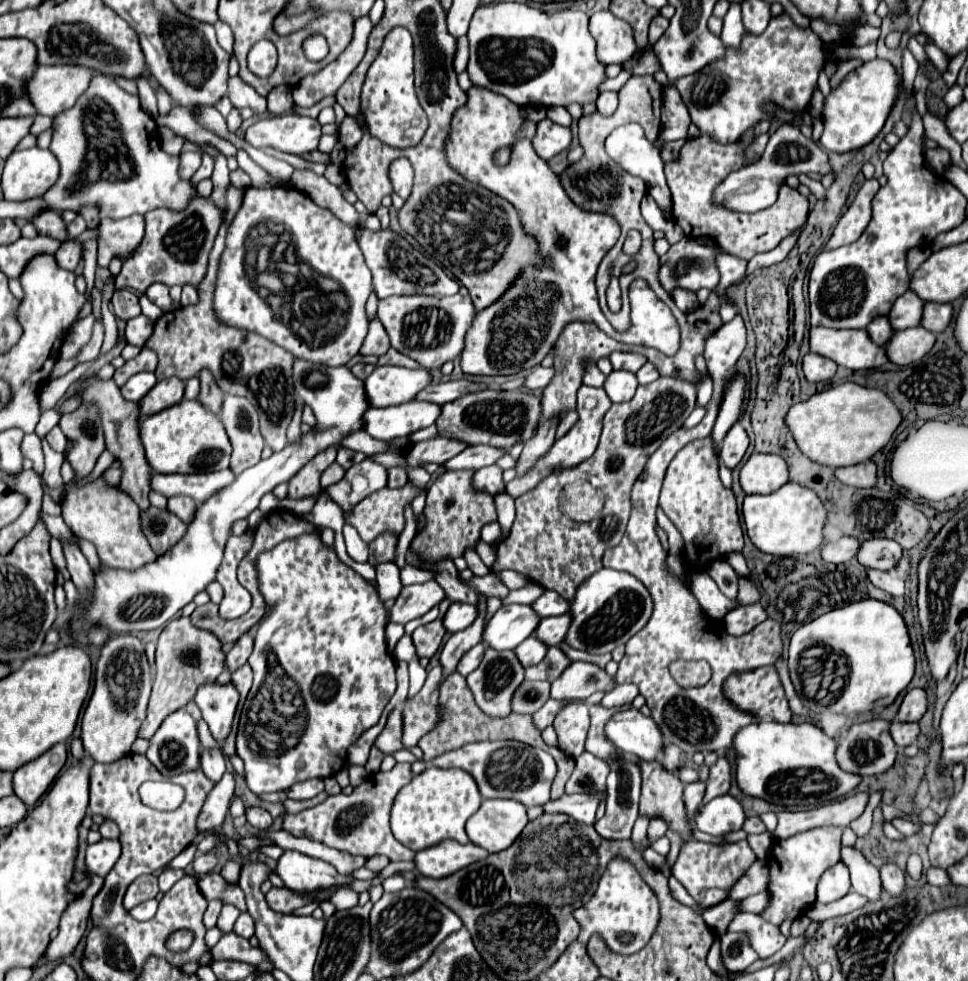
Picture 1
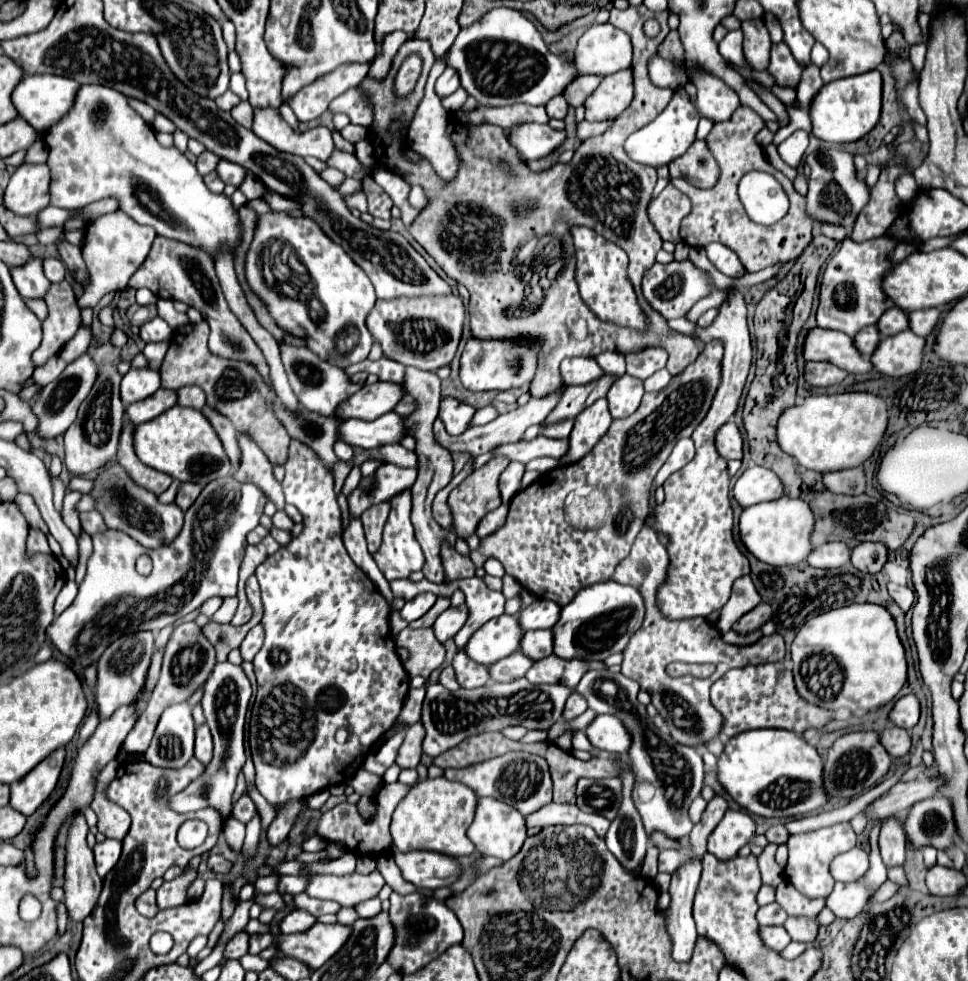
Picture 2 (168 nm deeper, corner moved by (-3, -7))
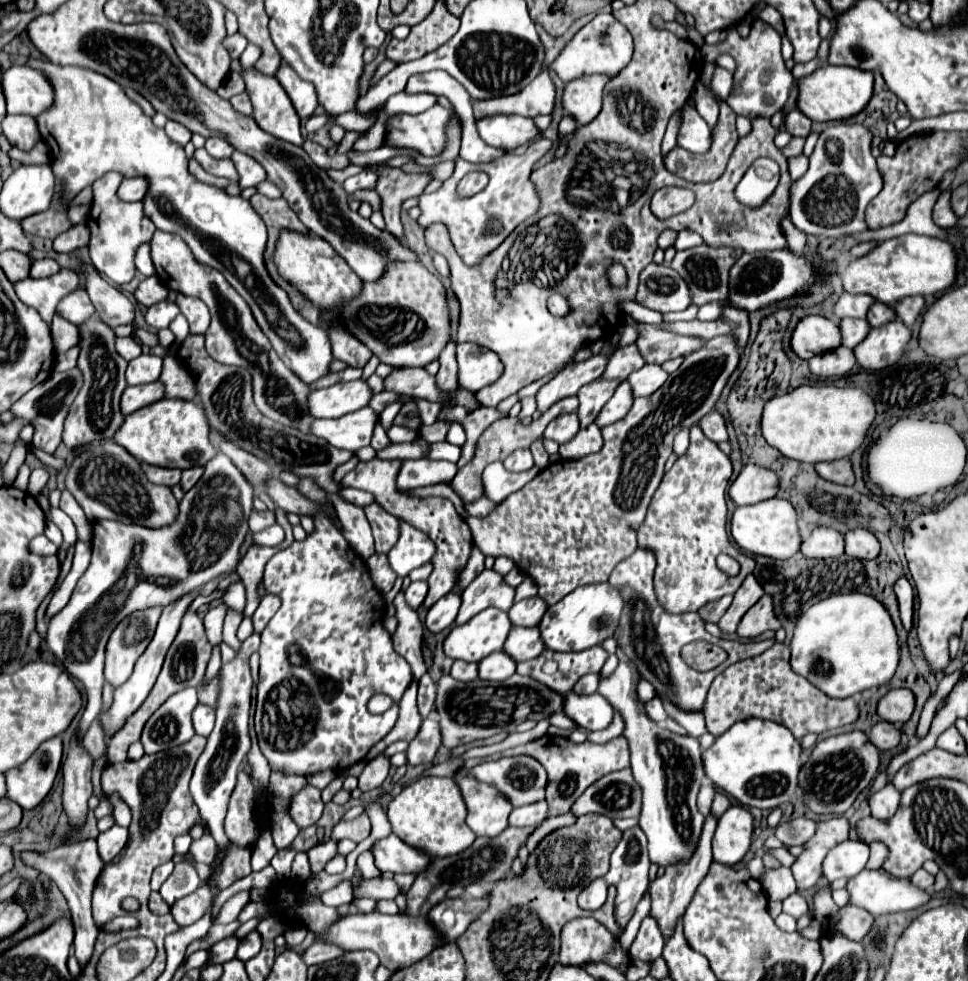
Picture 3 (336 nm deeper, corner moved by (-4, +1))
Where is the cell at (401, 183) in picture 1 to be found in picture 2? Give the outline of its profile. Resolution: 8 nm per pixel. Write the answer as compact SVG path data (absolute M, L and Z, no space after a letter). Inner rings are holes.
M412 187L408 201L410 201L410 205L412 205L412 207L416 207L416 209L422 209L422 207L426 205L426 195L424 195L422 187Z

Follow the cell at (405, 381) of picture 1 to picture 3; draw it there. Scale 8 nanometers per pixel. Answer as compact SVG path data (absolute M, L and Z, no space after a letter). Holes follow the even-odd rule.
M361 379L349 383L335 383L327 389L313 391L309 395L307 409L309 415L315 419L335 419L365 407L369 403L369 397L371 389Z

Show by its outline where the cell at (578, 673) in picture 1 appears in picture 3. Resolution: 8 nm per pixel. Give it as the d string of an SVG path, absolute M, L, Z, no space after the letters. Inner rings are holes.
M617 647L619 665L609 679L599 681L599 693L621 711L625 719L625 737L631 747L631 769L635 781L643 789L643 809L641 809L641 829L649 839L649 857L659 867L687 863L699 843L705 817L697 811L695 799L699 785L705 777L701 765L701 747L695 737L681 737L651 721L645 715L643 703L637 699L637 683L641 679L633 661Z

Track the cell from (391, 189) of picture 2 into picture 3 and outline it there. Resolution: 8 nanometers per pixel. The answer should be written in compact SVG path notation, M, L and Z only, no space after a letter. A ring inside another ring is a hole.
M537 139L529 145L529 149L523 155L505 153L497 161L479 163L479 165L467 163L461 157L457 157L455 173L451 175L451 179L447 179L437 193L419 197L421 199L419 207L423 211L423 215L419 217L419 223L423 227L429 227L433 223L443 223L449 229L453 247L459 253L459 257L463 259L463 263L469 267L479 265L489 253L493 253L507 239L507 235L519 223L523 223L529 215L533 215L537 211L537 193L535 193L535 187L533 187L529 175L533 171L533 163L539 161L551 147L553 147L553 143L549 139ZM471 171L487 173L489 185L477 195L461 197L457 193L457 185L459 185L461 177L465 177Z

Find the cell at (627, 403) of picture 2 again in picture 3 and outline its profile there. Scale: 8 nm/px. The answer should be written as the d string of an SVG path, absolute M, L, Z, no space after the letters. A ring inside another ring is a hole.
M623 381L623 383L617 387L615 395L609 399L609 403L599 411L599 415L597 415L597 419L595 419L595 425L597 425L599 429L603 429L603 427L619 421L621 417L627 415L627 411L631 409L631 405L633 405L631 385L629 385L627 381Z

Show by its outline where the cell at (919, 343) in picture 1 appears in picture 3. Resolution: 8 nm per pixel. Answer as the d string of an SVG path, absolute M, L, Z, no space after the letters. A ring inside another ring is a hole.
M893 319L883 327L871 329L865 341L853 349L853 353L863 369L875 371L895 365L903 355L909 339L911 331L899 319Z

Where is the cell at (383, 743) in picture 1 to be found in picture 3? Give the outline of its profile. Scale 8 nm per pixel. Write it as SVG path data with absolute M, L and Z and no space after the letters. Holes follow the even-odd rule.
M427 717L421 725L419 735L409 743L409 749L407 749L409 765L427 765L427 763L431 763L439 747L441 747L439 723L435 719Z

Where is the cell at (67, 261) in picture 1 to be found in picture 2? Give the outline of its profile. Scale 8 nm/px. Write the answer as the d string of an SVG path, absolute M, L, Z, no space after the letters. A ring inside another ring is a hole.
M54 257L54 259L44 259L44 273L52 283L58 283L64 279L66 269L64 269L64 263Z

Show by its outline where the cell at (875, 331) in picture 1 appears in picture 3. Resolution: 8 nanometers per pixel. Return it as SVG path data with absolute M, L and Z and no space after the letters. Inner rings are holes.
M845 317L843 321L839 321L839 329L841 329L841 345L855 349L869 333L869 323L865 319L849 319Z

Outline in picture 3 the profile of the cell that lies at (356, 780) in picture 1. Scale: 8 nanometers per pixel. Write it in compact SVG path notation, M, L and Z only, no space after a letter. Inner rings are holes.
M379 755L379 757L371 759L365 765L363 773L359 775L359 789L361 791L371 791L371 789L381 787L381 783L389 775L389 767L391 767L391 763L389 763L389 757L385 757L385 755Z

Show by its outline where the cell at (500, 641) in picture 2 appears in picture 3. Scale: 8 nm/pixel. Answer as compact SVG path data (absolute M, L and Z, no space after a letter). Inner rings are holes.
M489 607L467 623L455 625L445 637L443 651L451 659L479 663L483 657L503 649L511 627L513 625L505 611Z

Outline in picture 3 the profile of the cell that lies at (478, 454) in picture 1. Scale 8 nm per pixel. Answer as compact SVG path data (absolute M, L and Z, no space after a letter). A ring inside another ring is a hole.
M571 411L571 413L561 413L551 421L549 427L545 429L545 437L555 439L557 443L567 443L569 439L575 437L577 431L579 431L577 411Z

